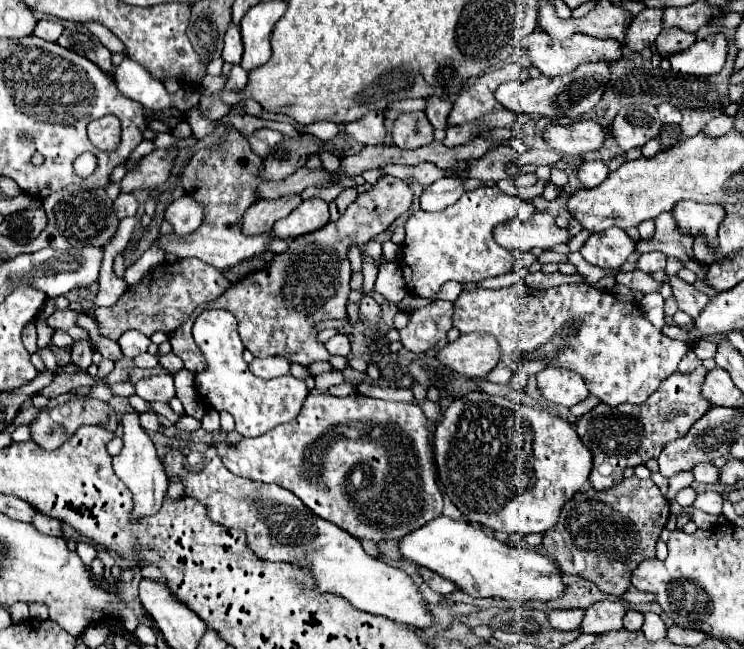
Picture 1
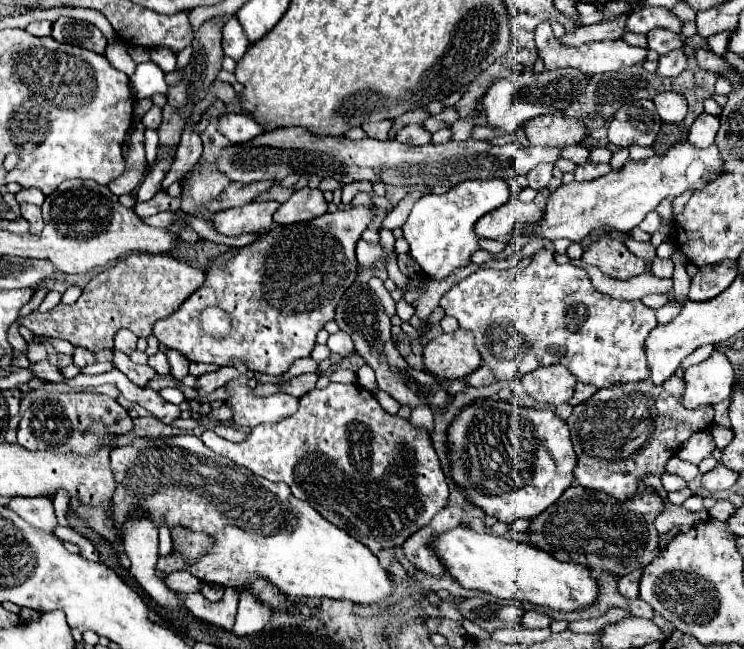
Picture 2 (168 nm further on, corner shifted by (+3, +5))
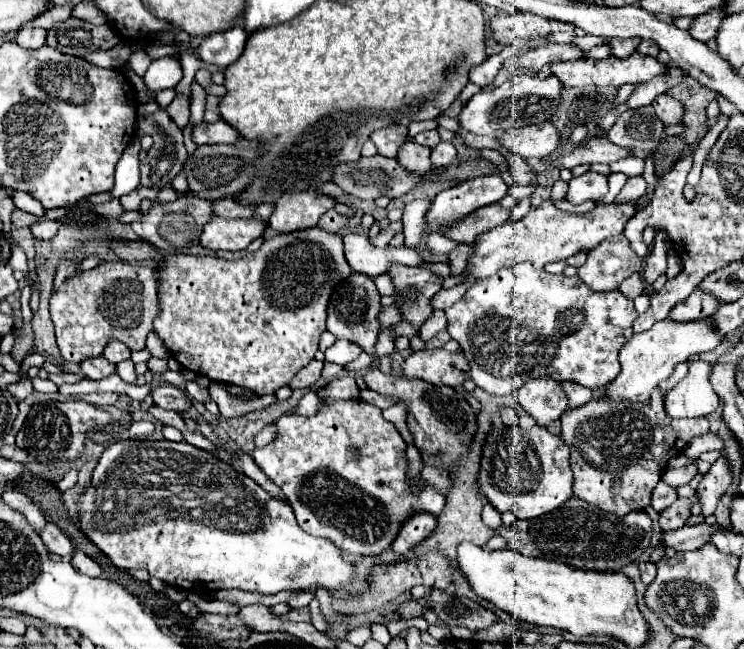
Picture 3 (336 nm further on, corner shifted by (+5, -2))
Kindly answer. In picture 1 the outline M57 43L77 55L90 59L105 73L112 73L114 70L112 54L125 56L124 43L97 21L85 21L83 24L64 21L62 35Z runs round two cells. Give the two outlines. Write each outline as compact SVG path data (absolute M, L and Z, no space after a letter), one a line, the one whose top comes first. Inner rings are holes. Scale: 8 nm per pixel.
M64 21L62 35L57 43L69 51L74 51L77 55L90 59L105 73L112 73L114 70L111 61L112 52L83 24Z
M85 21L83 22L83 26L85 26L89 31L94 34L94 36L100 39L101 43L109 49L112 54L121 54L125 56L125 45L104 25L97 23L97 21Z

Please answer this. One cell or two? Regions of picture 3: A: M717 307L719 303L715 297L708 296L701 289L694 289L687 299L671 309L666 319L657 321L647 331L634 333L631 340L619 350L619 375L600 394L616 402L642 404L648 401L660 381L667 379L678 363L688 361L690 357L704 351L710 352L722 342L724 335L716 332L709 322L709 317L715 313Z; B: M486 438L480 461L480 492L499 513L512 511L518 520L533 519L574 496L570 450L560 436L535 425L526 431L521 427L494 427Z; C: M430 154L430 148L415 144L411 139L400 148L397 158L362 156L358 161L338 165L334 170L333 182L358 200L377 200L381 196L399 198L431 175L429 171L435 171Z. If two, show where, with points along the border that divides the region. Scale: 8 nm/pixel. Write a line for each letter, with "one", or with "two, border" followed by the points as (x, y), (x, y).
A: two, border (708, 318), (684, 322), (666, 319)
B: one
C: two, border (396, 158), (411, 175), (424, 177)

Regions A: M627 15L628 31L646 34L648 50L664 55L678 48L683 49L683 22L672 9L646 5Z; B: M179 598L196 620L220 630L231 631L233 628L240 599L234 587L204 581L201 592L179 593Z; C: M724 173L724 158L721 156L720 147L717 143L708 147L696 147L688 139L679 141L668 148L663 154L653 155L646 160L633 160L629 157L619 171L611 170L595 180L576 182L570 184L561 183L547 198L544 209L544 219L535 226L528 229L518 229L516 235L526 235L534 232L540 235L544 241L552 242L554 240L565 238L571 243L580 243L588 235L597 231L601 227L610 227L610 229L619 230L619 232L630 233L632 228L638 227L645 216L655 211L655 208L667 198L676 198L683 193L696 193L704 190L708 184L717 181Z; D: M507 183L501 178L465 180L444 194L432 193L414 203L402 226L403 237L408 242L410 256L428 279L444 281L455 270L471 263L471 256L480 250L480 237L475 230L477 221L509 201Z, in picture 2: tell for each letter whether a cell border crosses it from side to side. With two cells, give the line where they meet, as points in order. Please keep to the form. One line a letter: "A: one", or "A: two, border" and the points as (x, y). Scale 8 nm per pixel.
A: two, border (646, 34), (656, 27), (665, 27), (681, 35)
B: two, border (226, 587), (222, 596), (217, 601), (210, 601), (200, 592)
C: one
D: one

